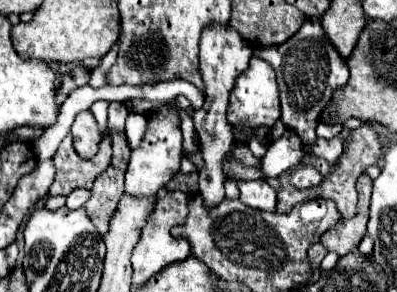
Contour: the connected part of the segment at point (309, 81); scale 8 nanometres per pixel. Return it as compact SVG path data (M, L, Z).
M306 19L294 37L276 47L256 49L254 55L268 61L278 77L280 89L280 107L282 107L282 123L290 131L294 131L302 141L314 141L316 125L320 113L328 105L332 93L346 85L348 81L348 65L346 59L336 51L330 39L324 33L320 19Z

